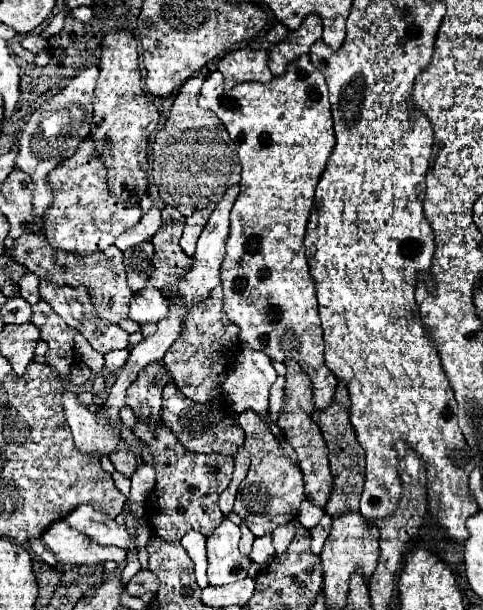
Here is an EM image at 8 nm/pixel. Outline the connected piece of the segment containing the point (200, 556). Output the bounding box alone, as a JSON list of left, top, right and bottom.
[181,532,207,588]

